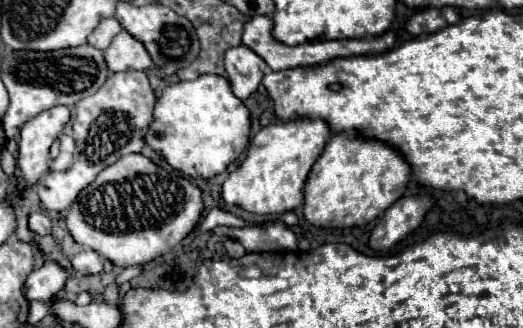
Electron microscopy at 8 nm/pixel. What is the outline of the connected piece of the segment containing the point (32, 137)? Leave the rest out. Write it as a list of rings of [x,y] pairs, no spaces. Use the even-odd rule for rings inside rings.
[[[55,106],[49,108],[21,126],[19,140],[19,170],[21,178],[31,184],[37,182],[49,168],[49,148],[61,134],[63,126],[69,122],[69,108]]]

